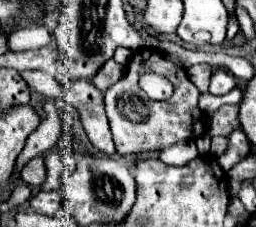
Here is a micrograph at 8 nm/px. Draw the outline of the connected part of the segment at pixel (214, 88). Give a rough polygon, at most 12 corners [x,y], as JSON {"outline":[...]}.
{"outline":[[225,69],[213,71],[209,93],[225,95],[237,79]]}

